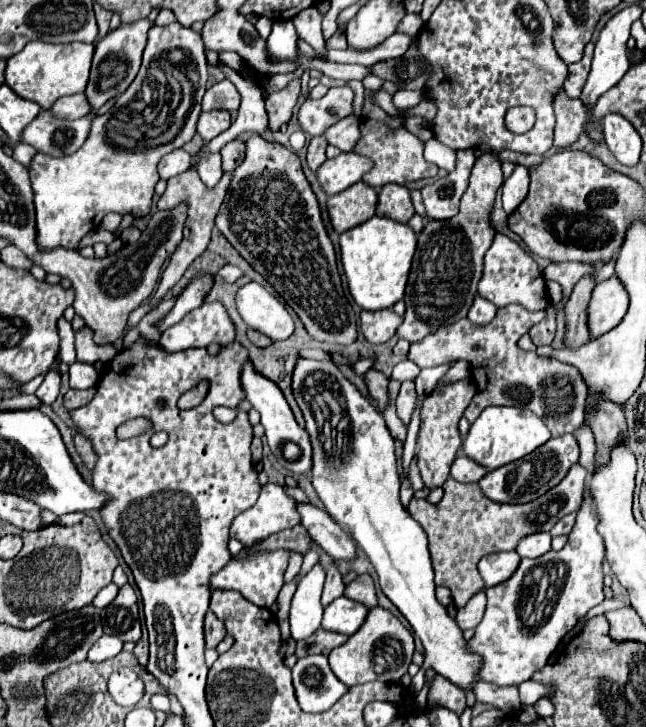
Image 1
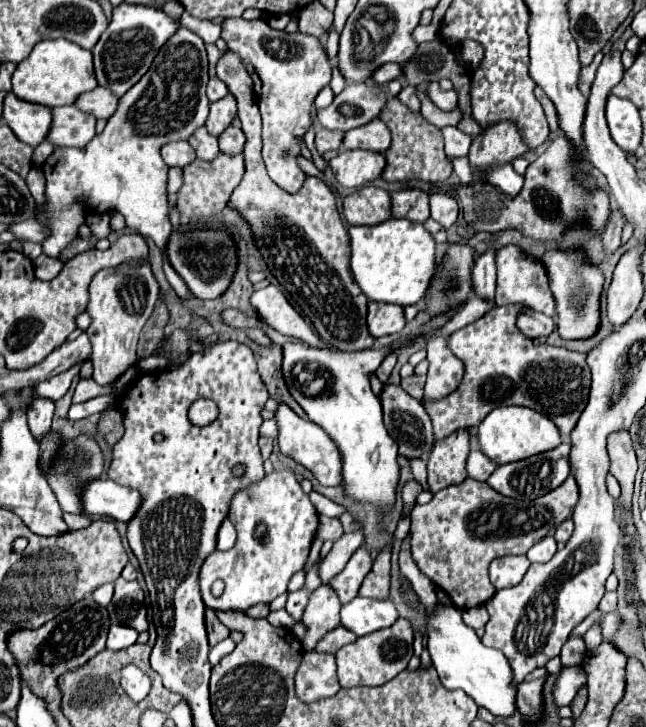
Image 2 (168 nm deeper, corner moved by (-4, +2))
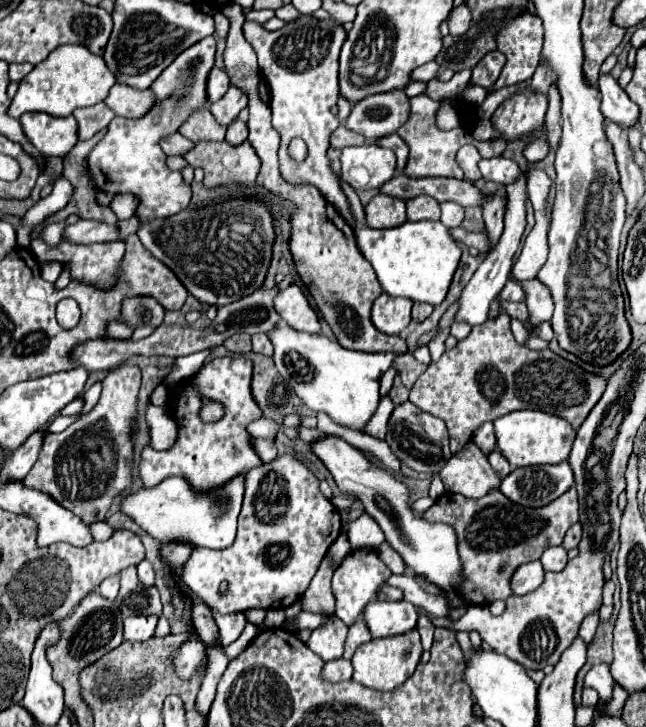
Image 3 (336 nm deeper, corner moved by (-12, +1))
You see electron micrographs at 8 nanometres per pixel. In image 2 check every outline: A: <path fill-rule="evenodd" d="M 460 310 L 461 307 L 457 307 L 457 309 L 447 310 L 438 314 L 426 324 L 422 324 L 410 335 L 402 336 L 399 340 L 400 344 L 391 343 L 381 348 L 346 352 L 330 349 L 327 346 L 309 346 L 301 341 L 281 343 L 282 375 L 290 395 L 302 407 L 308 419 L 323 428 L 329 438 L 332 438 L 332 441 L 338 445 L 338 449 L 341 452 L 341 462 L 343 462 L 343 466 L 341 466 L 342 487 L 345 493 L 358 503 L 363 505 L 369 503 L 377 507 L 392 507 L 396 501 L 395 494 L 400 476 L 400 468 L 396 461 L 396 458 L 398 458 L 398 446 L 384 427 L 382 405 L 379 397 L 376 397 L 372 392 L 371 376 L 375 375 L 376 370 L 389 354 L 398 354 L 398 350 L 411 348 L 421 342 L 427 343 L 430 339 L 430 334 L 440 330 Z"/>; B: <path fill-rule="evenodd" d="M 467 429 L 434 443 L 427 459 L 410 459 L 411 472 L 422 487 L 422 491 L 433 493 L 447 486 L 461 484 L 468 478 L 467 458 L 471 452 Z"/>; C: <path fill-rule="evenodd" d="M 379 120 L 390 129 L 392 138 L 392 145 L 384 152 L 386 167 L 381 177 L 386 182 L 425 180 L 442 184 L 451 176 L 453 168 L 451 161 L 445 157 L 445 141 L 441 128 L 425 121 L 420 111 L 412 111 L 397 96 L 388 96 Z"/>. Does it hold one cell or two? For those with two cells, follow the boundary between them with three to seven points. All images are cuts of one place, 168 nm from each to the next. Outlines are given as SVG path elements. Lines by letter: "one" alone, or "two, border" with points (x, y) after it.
A: one
B: two, border (426, 460), (426, 482), (429, 490)
C: one

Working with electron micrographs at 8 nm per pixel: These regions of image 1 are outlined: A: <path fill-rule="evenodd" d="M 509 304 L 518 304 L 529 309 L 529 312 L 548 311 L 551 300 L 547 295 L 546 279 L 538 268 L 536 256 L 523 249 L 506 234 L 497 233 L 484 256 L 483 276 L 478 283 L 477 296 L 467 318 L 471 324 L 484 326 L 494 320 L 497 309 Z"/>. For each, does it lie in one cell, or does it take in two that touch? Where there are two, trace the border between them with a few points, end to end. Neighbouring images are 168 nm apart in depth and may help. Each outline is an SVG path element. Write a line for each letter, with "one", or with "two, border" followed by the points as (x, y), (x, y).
A: two, border (477, 295), (487, 299), (496, 309)

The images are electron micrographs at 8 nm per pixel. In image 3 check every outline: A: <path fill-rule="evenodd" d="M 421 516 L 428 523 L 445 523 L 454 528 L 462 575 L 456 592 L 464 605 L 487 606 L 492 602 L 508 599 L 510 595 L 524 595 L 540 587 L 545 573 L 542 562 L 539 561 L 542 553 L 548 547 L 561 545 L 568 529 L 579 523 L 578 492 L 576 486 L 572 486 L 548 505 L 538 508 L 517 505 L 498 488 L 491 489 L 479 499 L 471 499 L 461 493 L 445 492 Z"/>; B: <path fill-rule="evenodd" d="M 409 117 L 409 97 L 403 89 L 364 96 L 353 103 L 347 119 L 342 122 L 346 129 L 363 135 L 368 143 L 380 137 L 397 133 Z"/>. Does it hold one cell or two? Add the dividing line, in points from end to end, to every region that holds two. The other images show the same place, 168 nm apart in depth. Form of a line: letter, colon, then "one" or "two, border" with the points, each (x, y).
A: two, border (538, 560), (522, 562), (511, 573), (508, 586), (513, 593)
B: one

